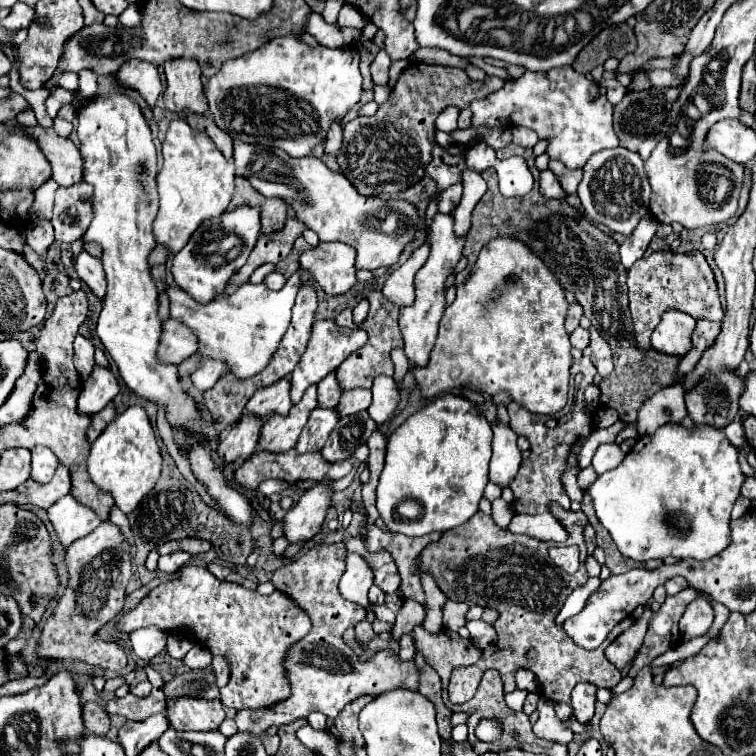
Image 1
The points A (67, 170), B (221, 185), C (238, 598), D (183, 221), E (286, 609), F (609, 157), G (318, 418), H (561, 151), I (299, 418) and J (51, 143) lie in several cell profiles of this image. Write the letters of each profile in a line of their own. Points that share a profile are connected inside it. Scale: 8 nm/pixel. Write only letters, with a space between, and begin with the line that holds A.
A J
B D
C E
F
G
H
I

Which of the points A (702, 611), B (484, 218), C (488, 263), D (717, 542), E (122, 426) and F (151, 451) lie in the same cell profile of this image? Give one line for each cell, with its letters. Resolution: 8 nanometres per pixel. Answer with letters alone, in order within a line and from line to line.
A
B
C
D
E F

